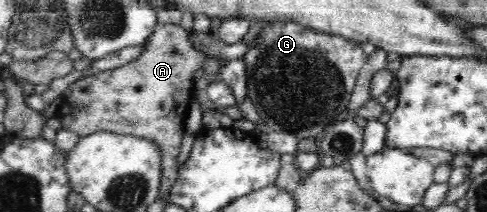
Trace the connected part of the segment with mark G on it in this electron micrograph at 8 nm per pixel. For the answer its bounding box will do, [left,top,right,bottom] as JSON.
[243,21,376,139]

